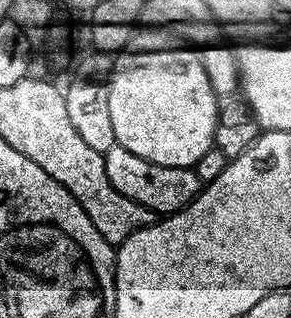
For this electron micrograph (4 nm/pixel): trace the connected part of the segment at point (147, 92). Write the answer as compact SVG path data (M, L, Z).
M149 39L145 43L142 51L126 49L116 56L113 60L113 71L109 75L109 92L107 102L109 112L111 112L111 126L115 128L117 146L123 149L131 149L135 157L143 157L143 161L151 161L155 165L171 165L172 167L191 167L196 168L199 157L207 153L207 149L213 147L215 137L215 125L217 124L217 95L211 89L211 81L207 81L207 69L203 69L203 61L200 54L192 46L180 45L181 47L165 47L161 39Z

